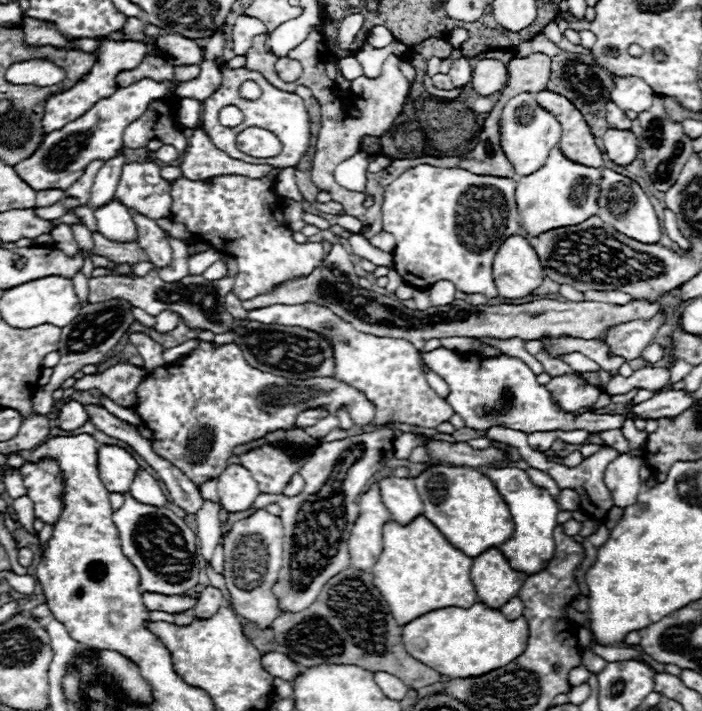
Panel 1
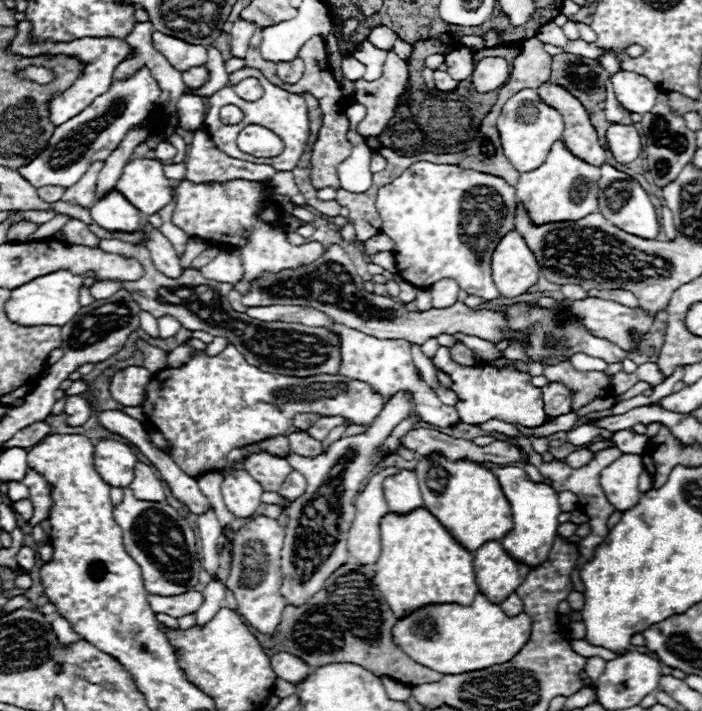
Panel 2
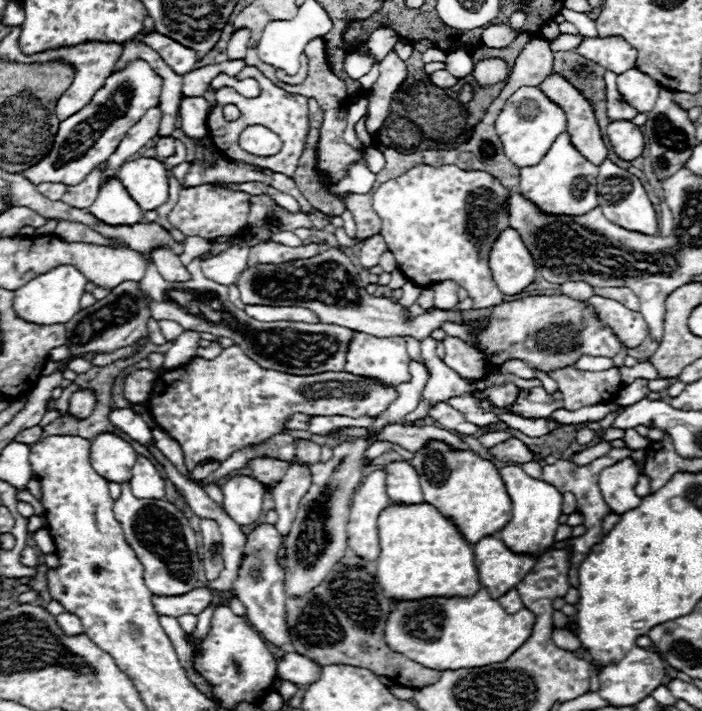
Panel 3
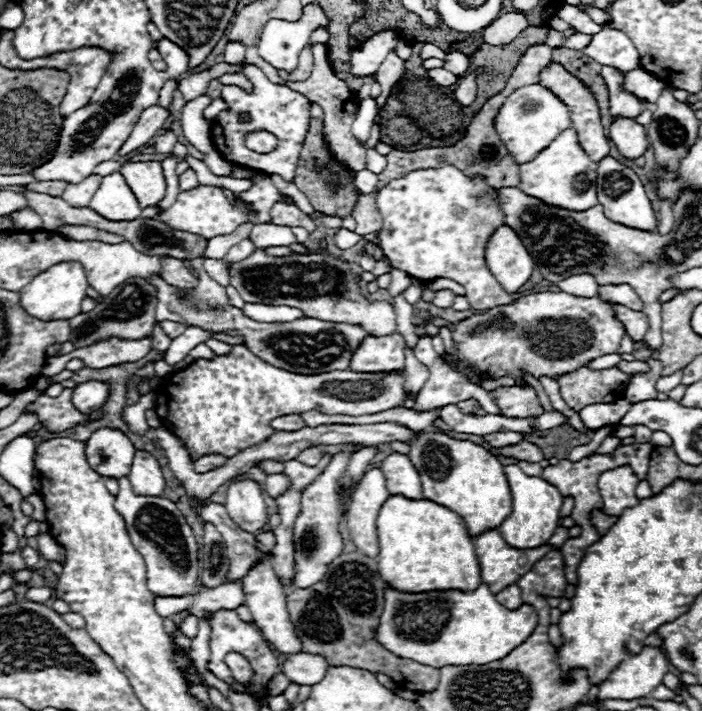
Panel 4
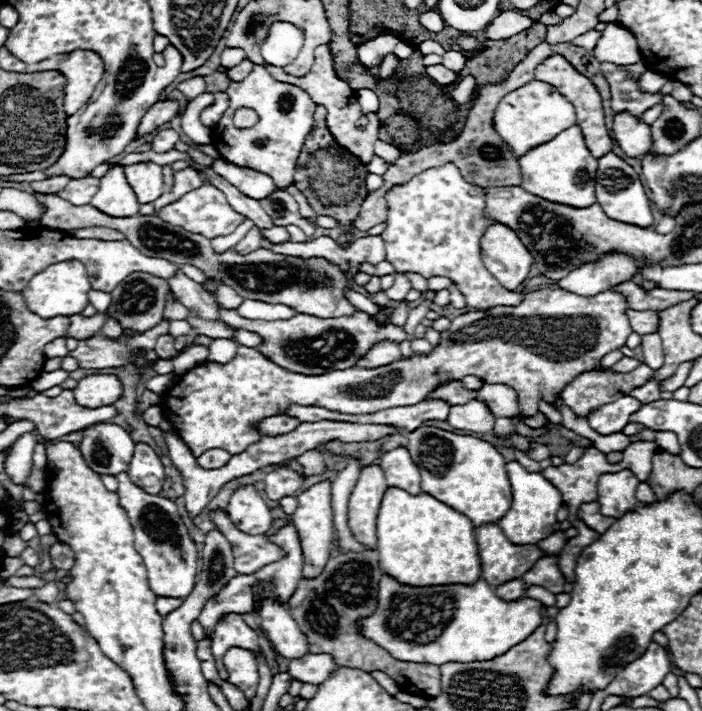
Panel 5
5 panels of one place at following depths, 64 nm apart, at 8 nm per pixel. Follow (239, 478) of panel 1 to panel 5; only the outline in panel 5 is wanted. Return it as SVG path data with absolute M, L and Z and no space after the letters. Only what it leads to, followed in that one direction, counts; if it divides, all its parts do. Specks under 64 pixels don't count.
M246 486L232 494L228 504L228 516L238 530L244 530L244 534L252 536L266 534L272 528L274 520L270 518L270 508L252 486Z

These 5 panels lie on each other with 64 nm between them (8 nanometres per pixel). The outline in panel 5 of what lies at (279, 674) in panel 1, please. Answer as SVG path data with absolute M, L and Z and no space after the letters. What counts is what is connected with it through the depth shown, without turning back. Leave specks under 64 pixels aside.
M306 654L288 664L288 674L308 684L322 684L334 670L338 670L338 664L330 654Z

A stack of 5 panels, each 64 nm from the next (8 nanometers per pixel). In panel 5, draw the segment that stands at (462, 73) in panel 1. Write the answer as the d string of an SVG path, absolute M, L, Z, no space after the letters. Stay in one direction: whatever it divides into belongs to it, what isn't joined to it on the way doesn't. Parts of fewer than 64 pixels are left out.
M448 50L448 52L444 52L442 58L444 58L442 64L448 66L450 70L456 70L456 72L460 72L464 68L464 62L466 62L466 56L458 50Z

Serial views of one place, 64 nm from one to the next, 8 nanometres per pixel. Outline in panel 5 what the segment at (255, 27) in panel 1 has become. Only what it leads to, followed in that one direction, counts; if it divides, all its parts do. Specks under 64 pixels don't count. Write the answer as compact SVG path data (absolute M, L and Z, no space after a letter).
M226 48L222 52L222 56L220 56L220 66L224 66L228 70L228 68L234 68L236 64L240 64L244 58L246 58L244 50L240 50L240 48Z

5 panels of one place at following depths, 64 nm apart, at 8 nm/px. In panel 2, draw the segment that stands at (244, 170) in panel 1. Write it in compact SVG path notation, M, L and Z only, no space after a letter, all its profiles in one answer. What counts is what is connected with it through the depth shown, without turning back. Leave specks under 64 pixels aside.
M196 132L192 146L186 154L186 180L194 184L208 182L230 182L230 180L250 180L250 182L270 182L276 174L272 166L252 164L236 158L228 158L220 152L206 132Z

